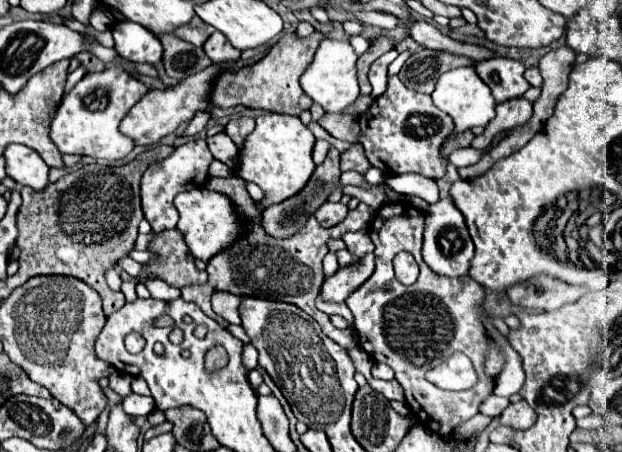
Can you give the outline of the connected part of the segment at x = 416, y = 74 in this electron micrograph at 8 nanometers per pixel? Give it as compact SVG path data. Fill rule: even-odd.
M422 49L404 63L398 77L406 87L430 95L442 73L446 73L454 67L462 67L462 65L472 65L472 61L468 61L464 57L454 57L454 55L442 53L442 51Z

